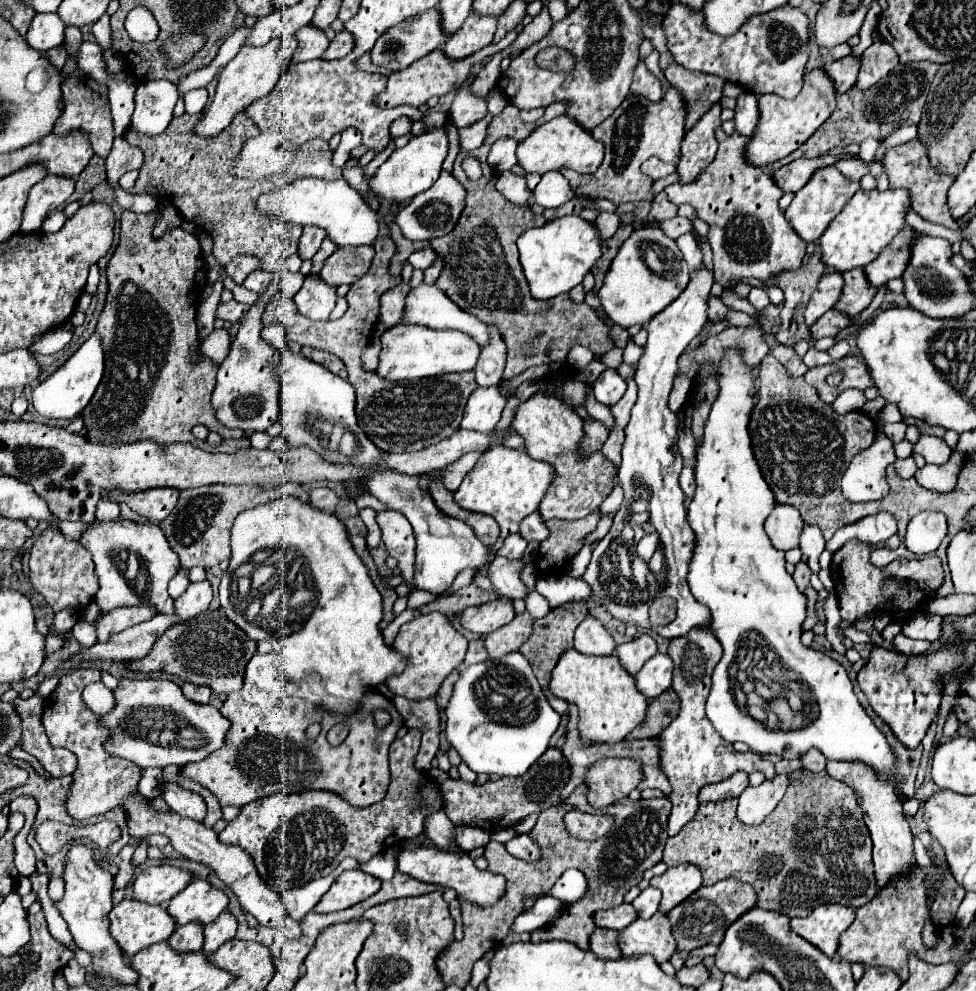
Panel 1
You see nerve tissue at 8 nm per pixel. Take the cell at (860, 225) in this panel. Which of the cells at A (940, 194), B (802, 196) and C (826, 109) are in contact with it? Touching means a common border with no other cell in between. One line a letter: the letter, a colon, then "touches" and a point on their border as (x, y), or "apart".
A: touches (908, 191)
B: touches (836, 216)
C: apart

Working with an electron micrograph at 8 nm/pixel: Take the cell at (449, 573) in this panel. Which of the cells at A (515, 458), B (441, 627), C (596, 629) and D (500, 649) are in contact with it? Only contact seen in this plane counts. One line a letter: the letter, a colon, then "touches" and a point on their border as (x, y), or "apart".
A: touches (489, 553)
B: apart
C: apart
D: apart

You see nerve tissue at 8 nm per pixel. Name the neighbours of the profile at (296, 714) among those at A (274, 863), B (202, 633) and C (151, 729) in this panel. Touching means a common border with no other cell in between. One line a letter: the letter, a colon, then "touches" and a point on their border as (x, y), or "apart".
A: touches (335, 791)
B: touches (243, 675)
C: touches (218, 748)

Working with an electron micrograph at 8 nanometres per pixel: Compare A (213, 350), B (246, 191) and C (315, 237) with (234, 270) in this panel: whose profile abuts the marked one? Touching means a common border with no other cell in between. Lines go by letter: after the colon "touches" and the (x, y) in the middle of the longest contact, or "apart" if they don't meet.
A: apart
B: touches (247, 254)
C: apart

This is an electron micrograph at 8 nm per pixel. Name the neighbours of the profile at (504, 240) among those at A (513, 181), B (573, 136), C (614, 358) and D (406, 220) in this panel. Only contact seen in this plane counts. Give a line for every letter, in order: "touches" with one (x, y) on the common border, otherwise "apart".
A: touches (505, 197)
B: touches (530, 132)
C: touches (607, 351)
D: touches (457, 219)

